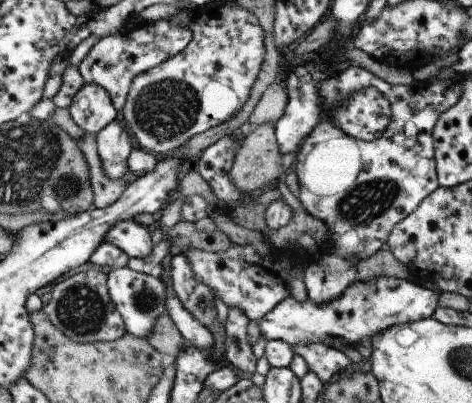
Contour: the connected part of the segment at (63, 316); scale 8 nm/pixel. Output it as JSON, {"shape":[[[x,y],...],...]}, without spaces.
{"shape":[[[93,269],[79,272],[55,284],[50,293],[53,298],[47,306],[43,306],[42,311],[47,314],[52,326],[61,330],[67,339],[79,344],[95,344],[119,340],[126,334],[121,314],[109,297],[107,276],[103,272]]]}

